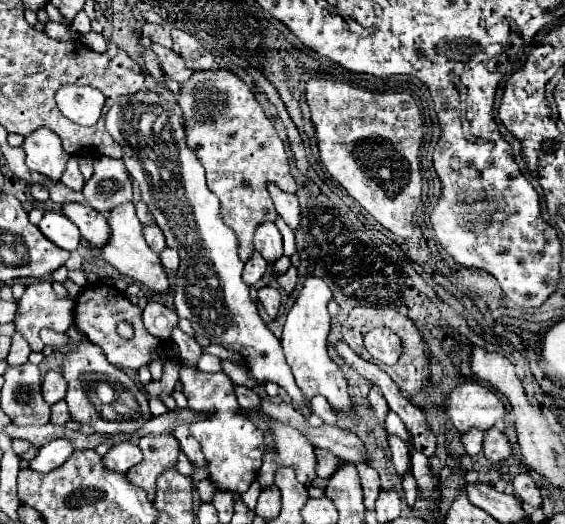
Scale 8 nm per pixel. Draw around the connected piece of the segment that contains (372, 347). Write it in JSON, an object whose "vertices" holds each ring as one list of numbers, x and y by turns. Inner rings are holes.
{"vertices":[[384,328,372,329,365,335,365,347,373,355,373,359,395,365,401,355,401,339,393,331]]}

